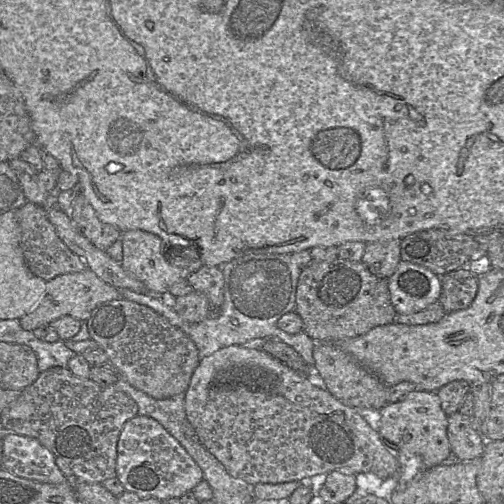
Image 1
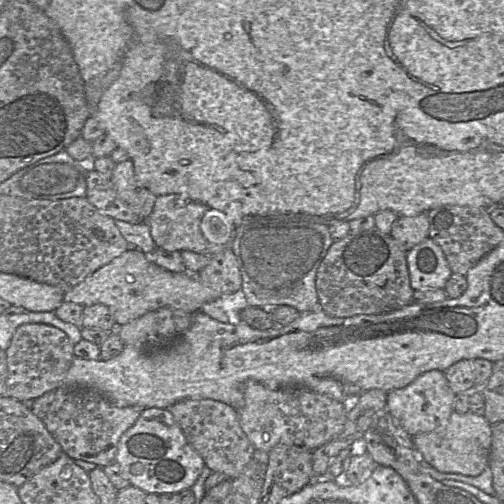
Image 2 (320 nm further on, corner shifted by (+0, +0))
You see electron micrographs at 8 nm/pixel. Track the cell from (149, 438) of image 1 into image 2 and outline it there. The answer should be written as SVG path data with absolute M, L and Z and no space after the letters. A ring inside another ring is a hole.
M147 408L121 436L115 461L129 484L157 495L190 489L205 463L187 441L182 429L167 408Z

